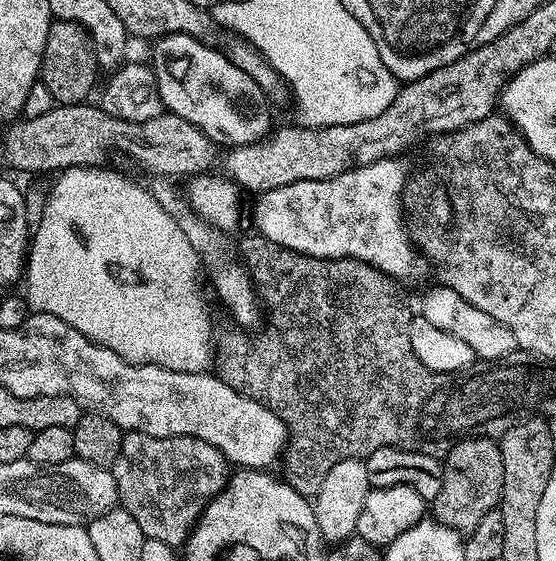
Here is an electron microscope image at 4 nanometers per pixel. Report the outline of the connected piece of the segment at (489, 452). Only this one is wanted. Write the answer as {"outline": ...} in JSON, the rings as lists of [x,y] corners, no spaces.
{"outline":[[[491,438],[460,440],[449,449],[442,465],[441,494],[437,494],[433,502],[434,519],[460,533],[472,532],[477,522],[481,522],[481,518],[489,514],[489,510],[498,508],[500,505],[504,481],[500,445]]]}

